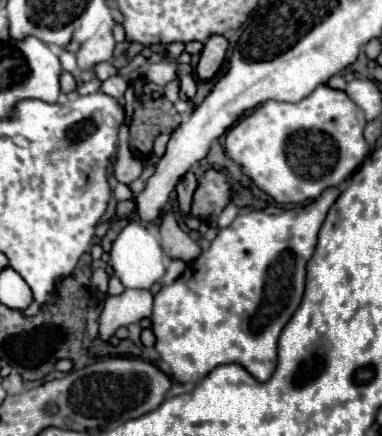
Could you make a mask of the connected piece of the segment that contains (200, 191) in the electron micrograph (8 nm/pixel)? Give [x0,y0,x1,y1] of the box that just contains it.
[190,168,232,222]

